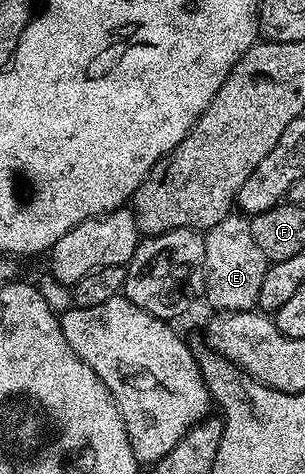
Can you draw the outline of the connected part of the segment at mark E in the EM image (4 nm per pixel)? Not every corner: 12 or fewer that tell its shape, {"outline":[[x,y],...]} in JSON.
{"outline":[[251,221],[204,231],[205,292],[217,312],[257,306],[271,265]]}

